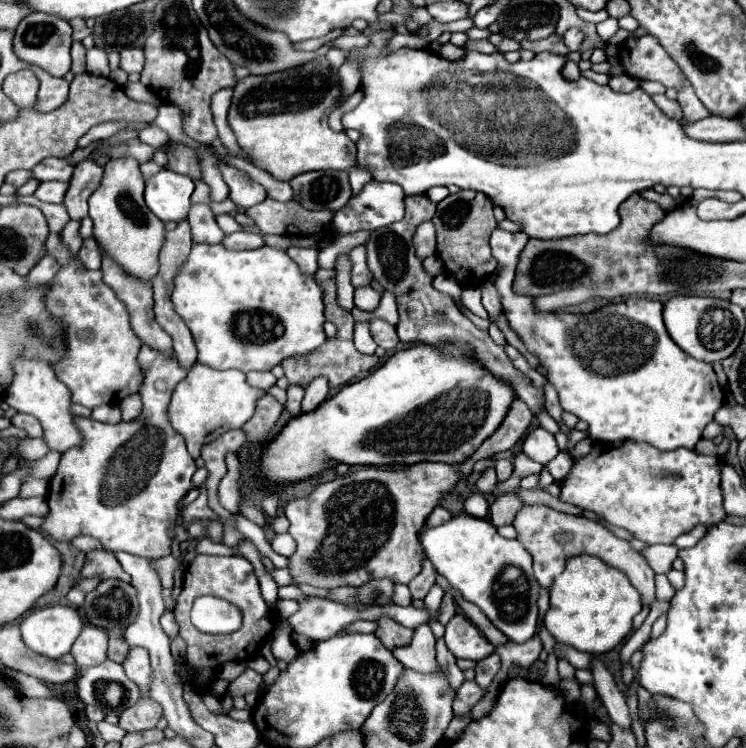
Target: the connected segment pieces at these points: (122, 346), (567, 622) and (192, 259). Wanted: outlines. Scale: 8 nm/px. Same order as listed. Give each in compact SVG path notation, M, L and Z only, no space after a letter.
M50 233L46 241L50 255L60 255L66 267L50 283L46 295L46 307L54 317L60 317L66 327L66 353L64 359L54 363L54 371L62 383L72 391L72 403L84 405L88 409L100 407L104 403L117 405L130 393L136 393L142 375L138 373L136 355L142 347L140 339L132 335L128 323L128 311L112 293L112 289L102 283L102 271L76 269L68 263L68 251L60 243L60 235Z
M578 555L568 559L566 569L550 587L550 609L544 625L556 641L584 653L602 655L612 651L632 631L632 619L640 609L640 593L622 571L616 571L598 557Z
M192 243L192 251L188 255L188 259L182 263L178 275L174 277L174 291L172 291L172 303L174 303L174 311L182 317L182 321L188 325L196 349L198 349L198 361L208 365L208 367L216 367L216 369L238 369L238 371L270 371L274 365L282 363L288 357L296 357L296 355L308 355L310 351L316 351L320 347L320 343L326 341L324 335L324 291L322 287L316 283L314 275L306 275L300 271L300 267L286 255L286 251L282 249L274 249L274 247L260 247L254 251L236 251L236 249L226 249L222 243L216 245L208 245L208 243Z

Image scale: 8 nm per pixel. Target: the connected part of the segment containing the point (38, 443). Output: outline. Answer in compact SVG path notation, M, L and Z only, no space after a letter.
M22 439L20 441L20 457L24 459L42 459L48 451L50 449L44 439Z

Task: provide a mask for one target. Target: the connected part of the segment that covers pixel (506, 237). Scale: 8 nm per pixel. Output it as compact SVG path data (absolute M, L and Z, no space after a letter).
M492 231L489 244L502 269L498 276L498 291L502 295L504 315L512 331L522 339L526 349L538 357L540 367L546 371L548 383L552 383L558 391L562 409L586 421L594 441L646 441L654 443L654 447L660 451L672 451L678 447L694 449L694 445L702 439L704 427L722 407L724 393L712 365L690 357L670 339L662 323L662 303L644 297L628 297L622 303L608 303L590 313L538 311L532 297L520 297L512 291L518 253L522 252L526 241L528 235L522 231Z

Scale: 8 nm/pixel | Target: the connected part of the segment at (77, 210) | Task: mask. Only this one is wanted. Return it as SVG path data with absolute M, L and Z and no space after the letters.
M86 159L74 167L74 175L70 179L70 185L68 185L68 191L64 197L64 207L72 221L82 221L84 217L88 217L86 201L92 195L92 191L100 185L102 173L104 173L104 169L90 159Z

